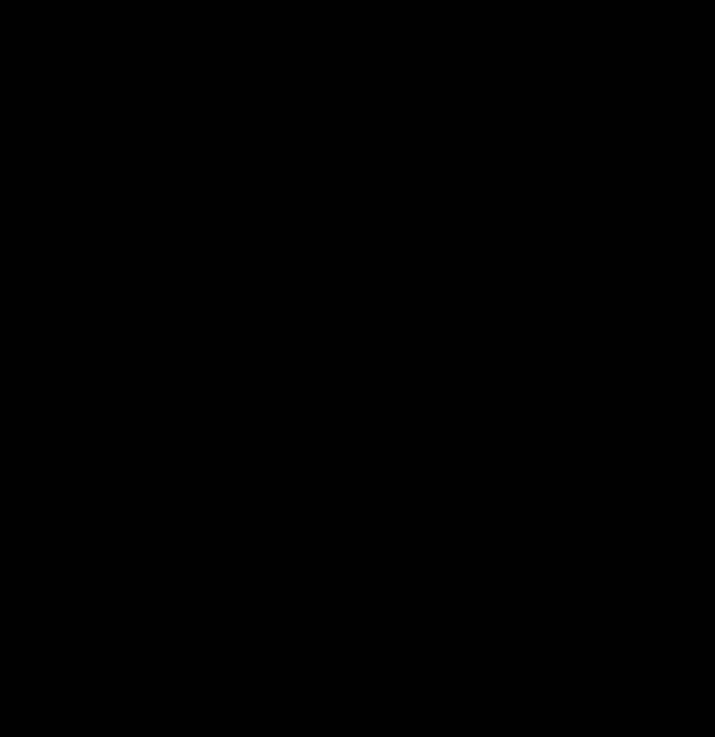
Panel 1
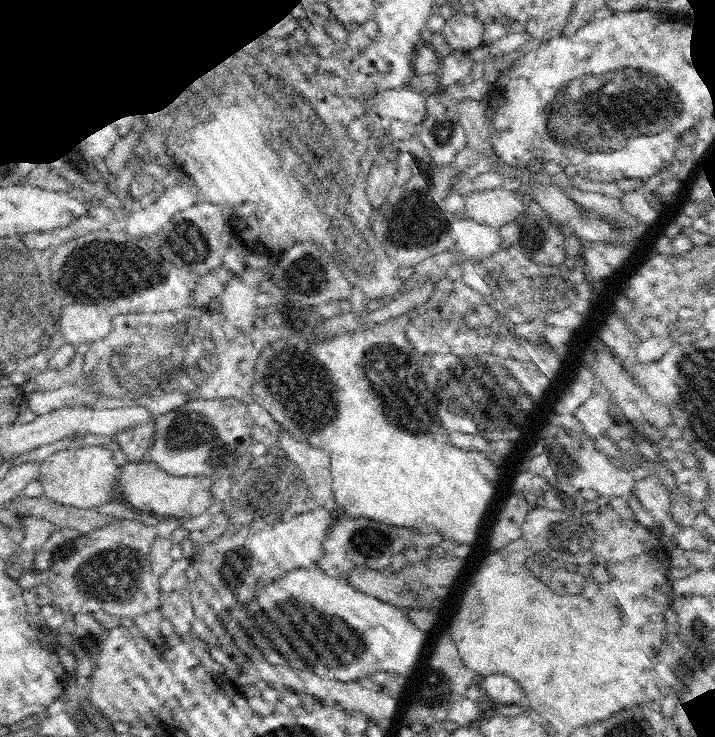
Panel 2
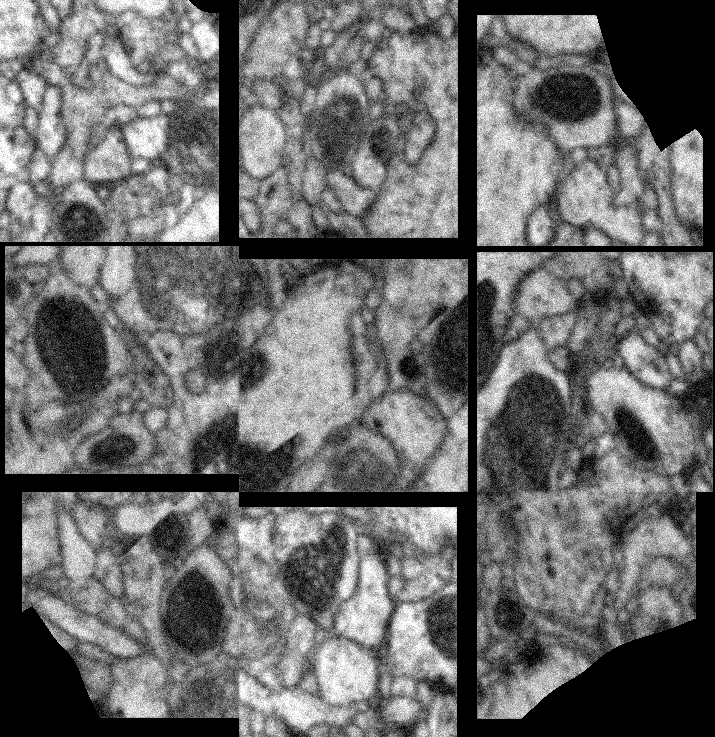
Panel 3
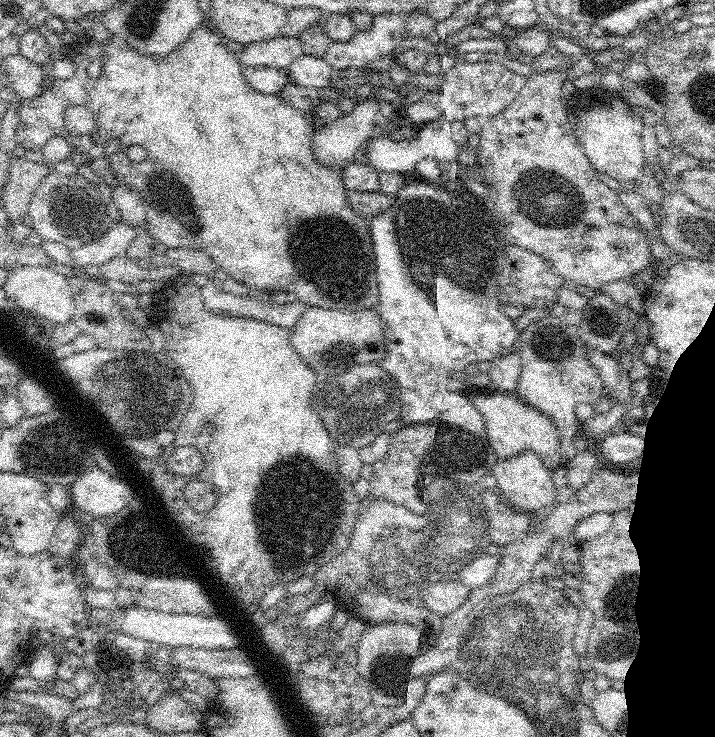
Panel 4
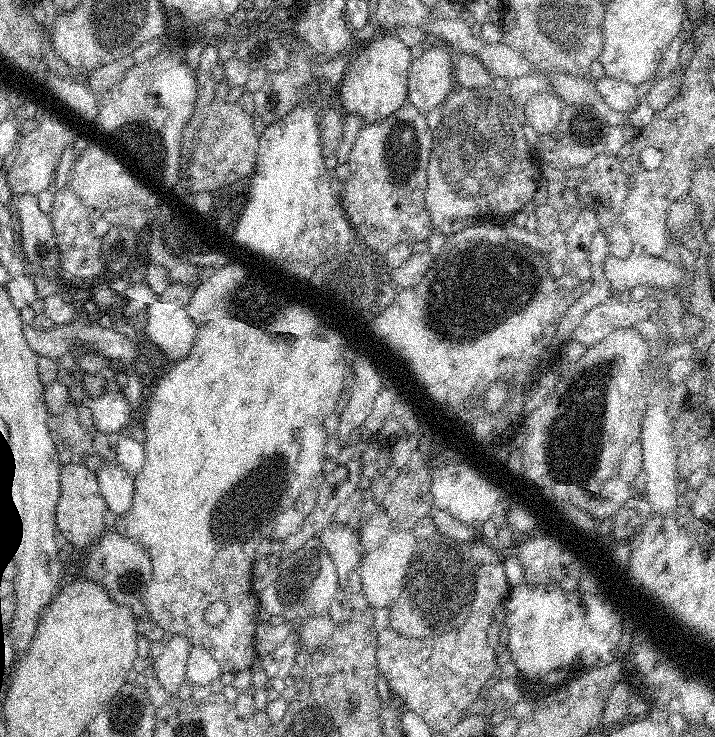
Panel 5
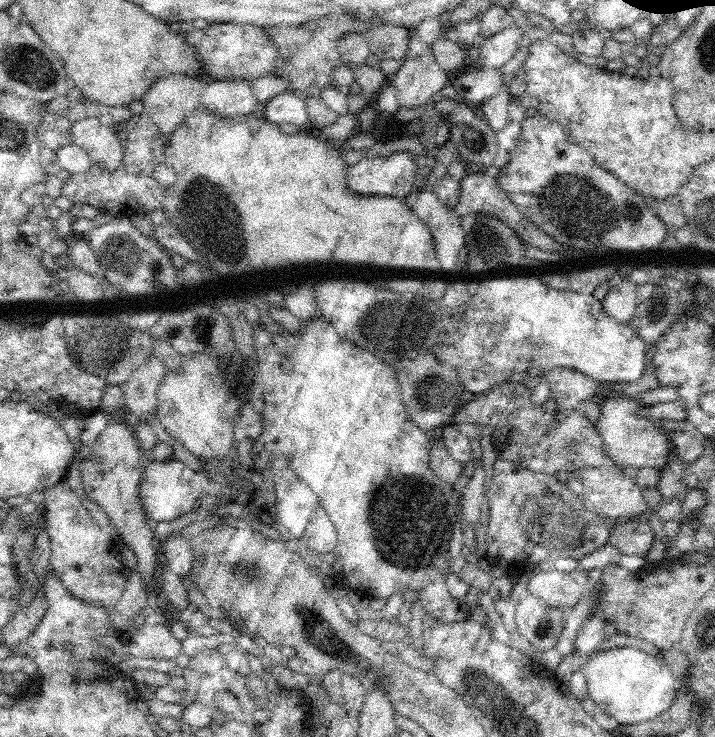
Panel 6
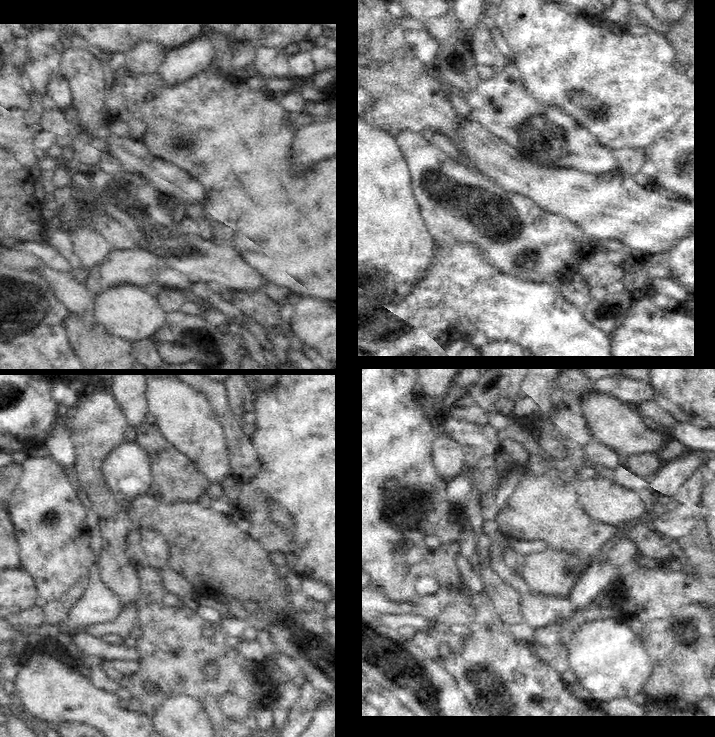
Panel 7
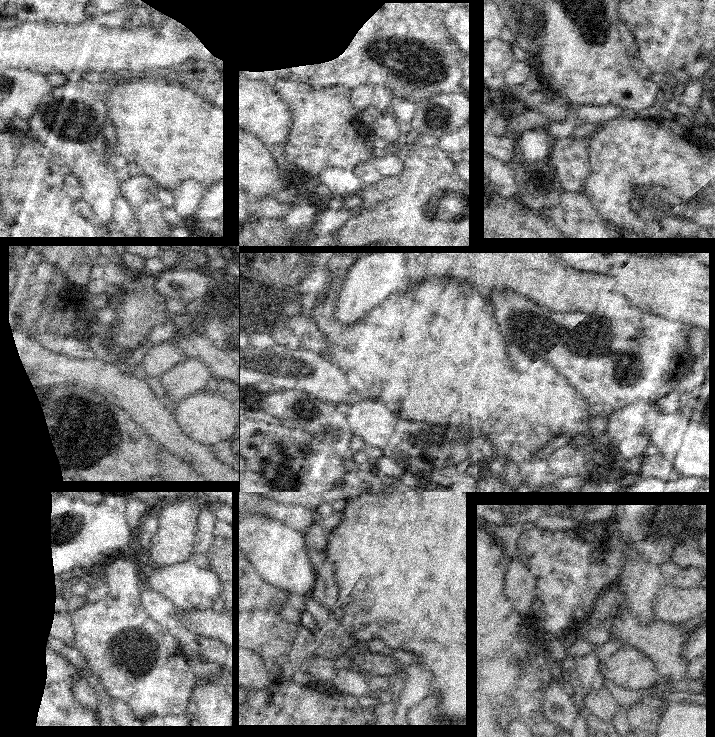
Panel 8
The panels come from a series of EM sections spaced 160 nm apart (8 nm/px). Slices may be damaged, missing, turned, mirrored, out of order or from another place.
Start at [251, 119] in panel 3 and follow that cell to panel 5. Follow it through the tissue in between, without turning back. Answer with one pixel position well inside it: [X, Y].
[384, 570]

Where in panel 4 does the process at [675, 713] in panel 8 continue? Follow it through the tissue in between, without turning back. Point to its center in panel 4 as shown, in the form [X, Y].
[489, 736]

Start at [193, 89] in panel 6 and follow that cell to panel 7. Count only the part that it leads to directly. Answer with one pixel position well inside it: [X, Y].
[146, 60]

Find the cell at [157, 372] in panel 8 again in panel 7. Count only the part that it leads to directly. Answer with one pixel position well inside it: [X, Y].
[91, 249]

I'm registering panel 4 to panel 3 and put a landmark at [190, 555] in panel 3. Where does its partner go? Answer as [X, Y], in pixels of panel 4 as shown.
[346, 638]

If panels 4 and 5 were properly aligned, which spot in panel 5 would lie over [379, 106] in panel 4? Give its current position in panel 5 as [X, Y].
[111, 341]

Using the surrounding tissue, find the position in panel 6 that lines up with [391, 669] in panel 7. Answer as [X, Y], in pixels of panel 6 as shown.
[411, 710]

